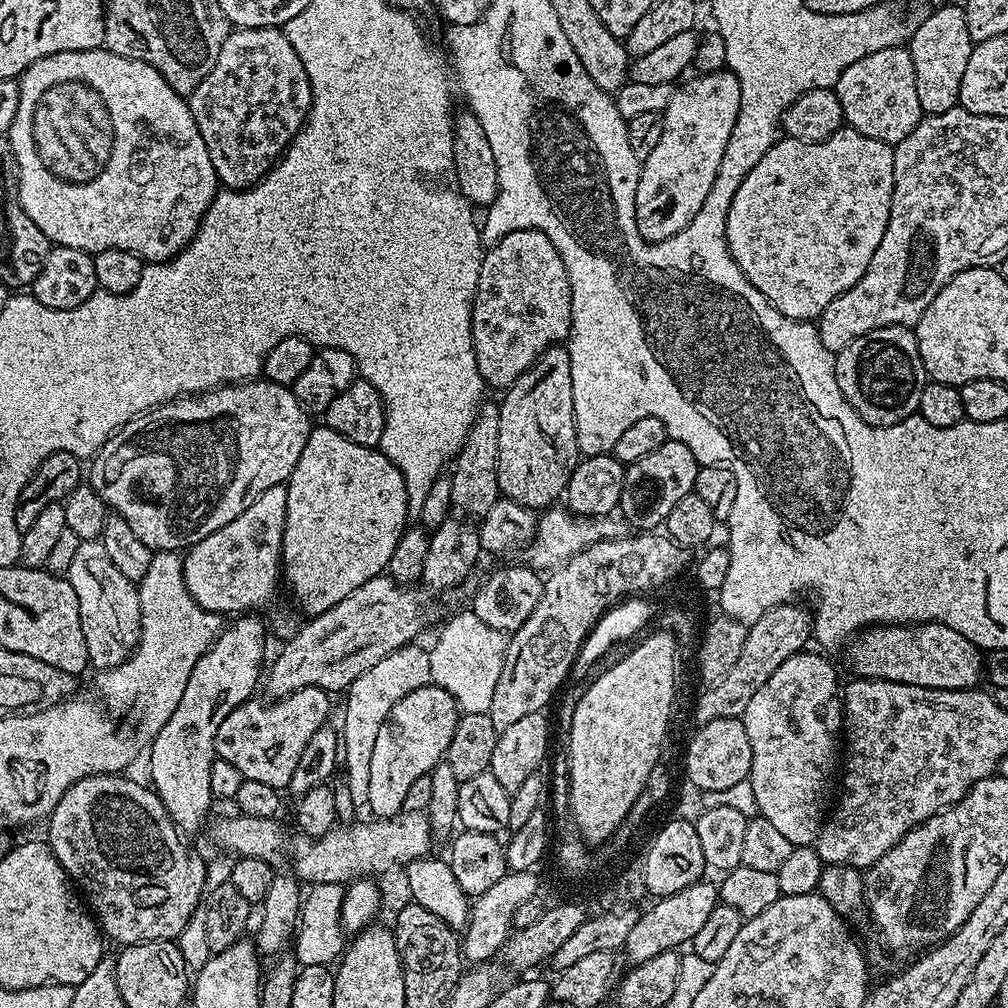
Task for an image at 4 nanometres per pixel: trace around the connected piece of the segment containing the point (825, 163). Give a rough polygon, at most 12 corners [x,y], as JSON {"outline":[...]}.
{"outline":[[777,139],[726,242],[786,318],[866,274],[894,148]]}

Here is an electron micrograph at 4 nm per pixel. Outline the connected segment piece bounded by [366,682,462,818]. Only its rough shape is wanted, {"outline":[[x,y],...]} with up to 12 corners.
{"outline":[[433,682],[406,694],[370,754],[373,817],[401,815],[461,715]]}

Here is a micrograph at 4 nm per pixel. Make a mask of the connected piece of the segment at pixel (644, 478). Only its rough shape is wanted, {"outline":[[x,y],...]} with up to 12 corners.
{"outline":[[665,440],[627,465],[619,515],[659,529],[700,469]]}

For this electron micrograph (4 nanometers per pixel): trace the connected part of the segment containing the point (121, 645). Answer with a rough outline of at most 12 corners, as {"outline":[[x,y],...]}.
{"outline":[[82,540],[66,578],[89,665],[119,668],[140,640],[140,590]]}

